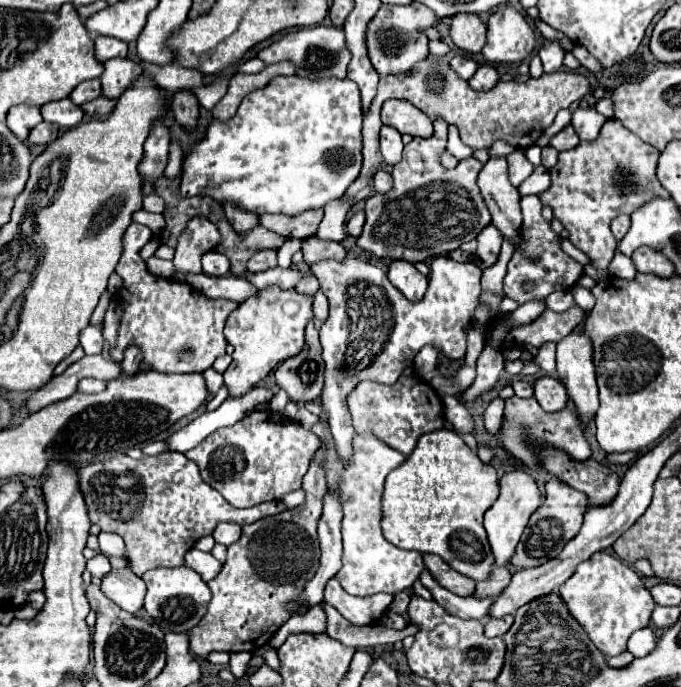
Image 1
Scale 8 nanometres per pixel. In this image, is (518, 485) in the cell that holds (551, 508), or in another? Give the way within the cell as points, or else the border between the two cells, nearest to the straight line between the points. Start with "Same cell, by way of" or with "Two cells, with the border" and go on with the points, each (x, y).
Two cells, with the border (511, 564), (510, 561), (516, 554), (522, 533), (528, 526), (530, 517), (541, 505), (542, 497)

